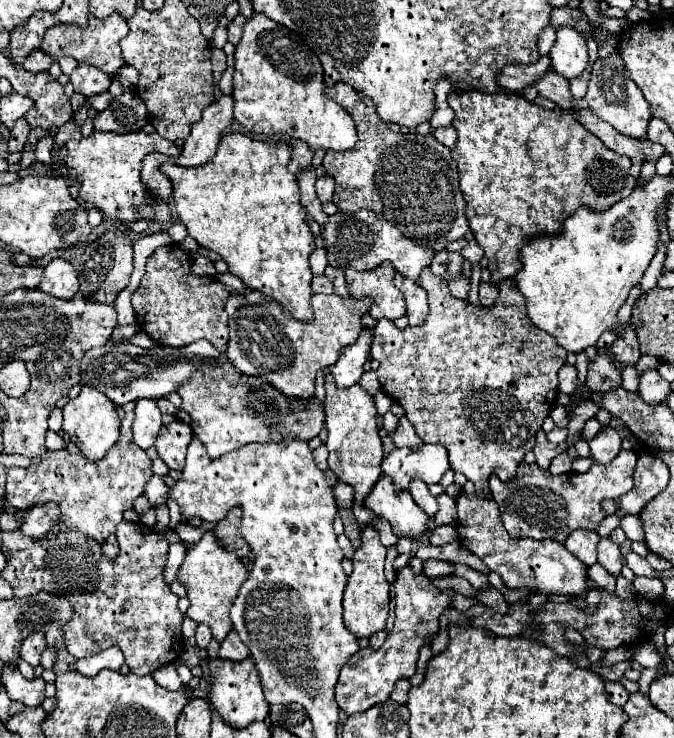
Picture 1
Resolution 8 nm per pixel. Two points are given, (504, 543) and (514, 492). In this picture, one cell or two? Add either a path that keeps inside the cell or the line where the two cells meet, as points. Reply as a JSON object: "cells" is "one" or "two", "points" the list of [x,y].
{"cells":"two","points":[[492,499],[499,506],[501,519],[506,530],[514,538],[533,538],[537,541],[556,540],[556,542],[564,544]]}

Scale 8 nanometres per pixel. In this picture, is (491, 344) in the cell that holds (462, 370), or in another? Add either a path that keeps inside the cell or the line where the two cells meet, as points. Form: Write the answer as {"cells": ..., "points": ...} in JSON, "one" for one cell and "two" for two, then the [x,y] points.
{"cells":"one","points":[[484,367]]}

